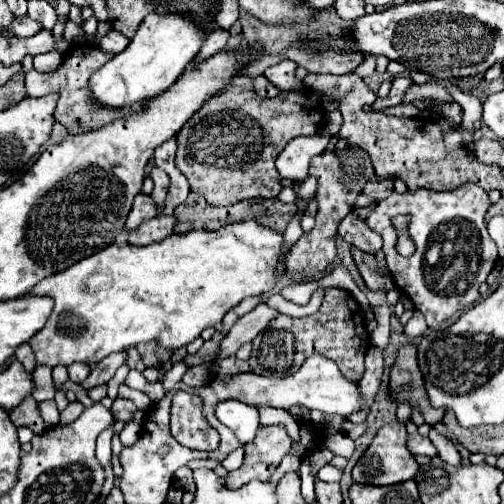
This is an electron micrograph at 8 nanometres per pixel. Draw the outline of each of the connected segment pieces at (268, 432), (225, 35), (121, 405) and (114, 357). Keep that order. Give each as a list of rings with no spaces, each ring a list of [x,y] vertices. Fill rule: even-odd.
[[[283,425],[259,427],[257,437],[245,445],[243,465],[225,477],[225,485],[229,489],[239,489],[253,479],[267,481],[279,467],[281,459],[289,453],[291,443],[293,441],[287,437],[287,429]]]
[[[215,25],[213,33],[209,33],[209,37],[205,39],[205,43],[203,43],[203,47],[201,47],[199,55],[195,57],[195,61],[197,61],[197,59],[199,59],[199,61],[203,61],[203,59],[211,57],[213,53],[217,53],[217,51],[225,49],[227,39],[229,39],[229,31],[225,31],[225,29],[221,29],[221,27],[217,27],[217,25]]]
[[[117,397],[117,399],[113,401],[111,411],[115,413],[115,417],[117,417],[119,421],[131,421],[131,417],[133,417],[133,413],[135,413],[135,403],[133,403],[131,399],[121,399],[121,397]]]
[[[121,351],[121,353],[111,353],[109,357],[105,357],[105,361],[99,361],[97,367],[89,373],[89,377],[87,377],[85,381],[81,381],[79,385],[81,385],[85,391],[89,391],[89,389],[93,389],[93,387],[97,387],[97,385],[107,383],[107,381],[115,375],[117,367],[121,367],[121,365],[125,363],[125,359],[127,359],[127,353],[125,353],[125,351]]]

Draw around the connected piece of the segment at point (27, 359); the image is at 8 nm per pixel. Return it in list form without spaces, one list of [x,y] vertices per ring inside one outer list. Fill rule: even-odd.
[[[28,343],[19,346],[15,355],[18,361],[22,363],[26,371],[32,372],[37,367],[34,353]]]

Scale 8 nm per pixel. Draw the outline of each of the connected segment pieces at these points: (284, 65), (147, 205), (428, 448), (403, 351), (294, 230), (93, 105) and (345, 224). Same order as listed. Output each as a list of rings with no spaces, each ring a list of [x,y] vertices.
[[[281,61],[273,67],[269,67],[263,75],[275,85],[279,87],[281,91],[295,91],[295,93],[301,93],[303,89],[303,81],[299,81],[295,77],[295,69],[297,69],[297,63],[295,61]]]
[[[139,193],[135,197],[135,203],[133,203],[133,209],[127,217],[127,231],[129,229],[135,229],[143,219],[149,219],[149,217],[155,217],[157,215],[157,203],[151,199],[151,195],[143,195]]]
[[[413,433],[413,435],[407,435],[407,447],[411,453],[421,453],[421,455],[427,455],[427,457],[435,457],[437,455],[437,449],[433,447],[433,443],[419,435],[419,433]]]
[[[413,343],[399,349],[397,363],[391,369],[389,389],[395,401],[409,401],[411,405],[419,403],[425,423],[429,423],[431,427],[443,419],[445,409],[435,409],[427,397],[425,383],[423,383],[419,365],[417,365],[417,349]]]
[[[305,201],[297,203],[298,209],[295,217],[291,219],[291,223],[287,225],[287,229],[285,229],[285,233],[283,233],[283,235],[285,235],[285,245],[293,245],[293,243],[301,237],[301,233],[303,233],[303,229],[301,228],[301,223],[299,223],[299,221],[301,221],[301,215],[304,212],[304,209],[300,207],[304,207],[304,205],[306,205]]]
[[[73,43],[71,49],[65,53],[63,57],[63,63],[53,69],[53,71],[47,71],[47,73],[39,73],[39,71],[29,71],[25,75],[25,89],[27,89],[27,95],[29,97],[43,97],[47,93],[59,93],[59,101],[57,101],[57,109],[55,109],[55,121],[65,125],[67,131],[71,135],[77,135],[77,133],[85,133],[85,131],[91,131],[91,129],[97,129],[97,127],[103,127],[115,119],[121,119],[125,117],[127,113],[131,111],[137,111],[141,105],[139,103],[133,103],[129,107],[105,107],[105,105],[99,105],[97,101],[93,101],[91,93],[89,93],[89,79],[91,75],[101,67],[105,65],[113,55],[91,45],[91,43]]]
[[[353,211],[339,223],[339,235],[345,237],[347,241],[351,241],[351,245],[357,245],[359,249],[363,249],[367,253],[375,253],[383,245],[381,235],[375,233],[373,229],[369,229],[365,219],[355,215]]]

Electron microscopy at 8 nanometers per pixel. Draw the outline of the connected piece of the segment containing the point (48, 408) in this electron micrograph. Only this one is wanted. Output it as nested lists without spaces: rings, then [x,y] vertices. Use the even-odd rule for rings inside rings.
[[[53,399],[39,403],[39,411],[41,411],[41,417],[45,419],[45,423],[49,427],[53,427],[53,425],[59,423],[59,411],[57,411],[57,405],[55,405]]]

